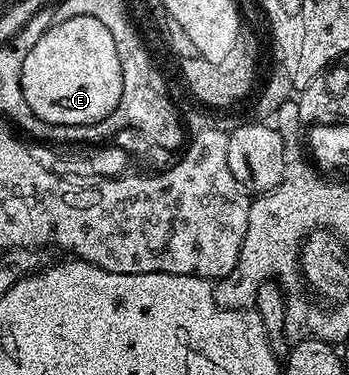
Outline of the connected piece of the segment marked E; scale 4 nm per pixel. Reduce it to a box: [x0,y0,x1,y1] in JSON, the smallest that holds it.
[22,17,122,125]

